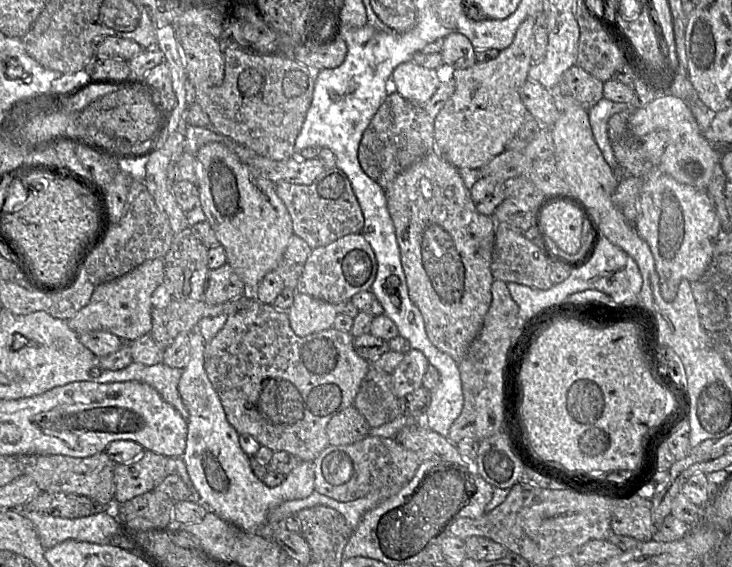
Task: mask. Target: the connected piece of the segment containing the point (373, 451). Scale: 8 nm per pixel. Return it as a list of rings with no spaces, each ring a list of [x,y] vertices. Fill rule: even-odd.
[[[368,435],[349,445],[328,445],[313,460],[314,491],[340,502],[360,499],[386,485],[406,485],[415,475],[421,460],[396,438]]]

